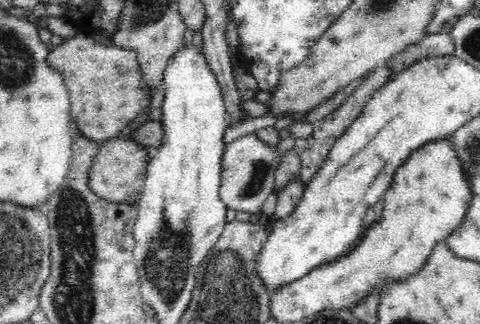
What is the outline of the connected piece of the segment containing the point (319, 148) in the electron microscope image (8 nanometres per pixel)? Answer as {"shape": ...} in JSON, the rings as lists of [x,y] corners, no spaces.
{"shape":[[[387,65],[379,66],[352,91],[351,95],[346,97],[344,103],[341,104],[340,107],[331,111],[322,120],[312,123],[313,132],[307,138],[308,145],[300,154],[301,174],[299,178],[302,179],[304,185],[307,185],[307,183],[315,177],[318,173],[318,169],[327,161],[330,149],[335,145],[337,138],[341,137],[353,121],[360,116],[360,113],[365,109],[365,104],[373,97],[374,92],[381,89],[381,86],[384,86],[388,80],[391,80],[391,77],[393,77],[393,74],[391,74],[391,70],[387,68]]]}

